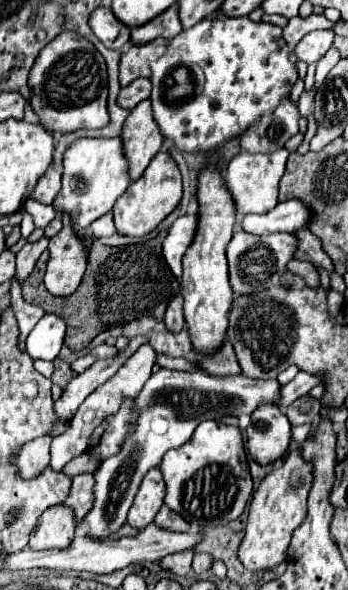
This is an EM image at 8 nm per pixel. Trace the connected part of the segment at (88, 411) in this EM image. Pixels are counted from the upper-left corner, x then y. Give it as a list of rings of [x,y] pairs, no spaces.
[[[144,344],[124,366],[122,370],[116,372],[116,376],[112,376],[106,384],[98,386],[98,390],[94,390],[78,408],[78,412],[74,414],[74,418],[70,420],[70,428],[56,436],[50,444],[50,466],[52,470],[62,470],[72,458],[84,454],[88,450],[88,440],[90,440],[90,434],[94,432],[94,426],[100,426],[100,422],[104,422],[108,416],[116,414],[116,410],[122,406],[122,402],[126,398],[136,398],[138,392],[142,390],[144,382],[150,378],[152,374],[152,366],[154,366],[154,358],[156,358],[156,352],[152,350],[150,344]]]

